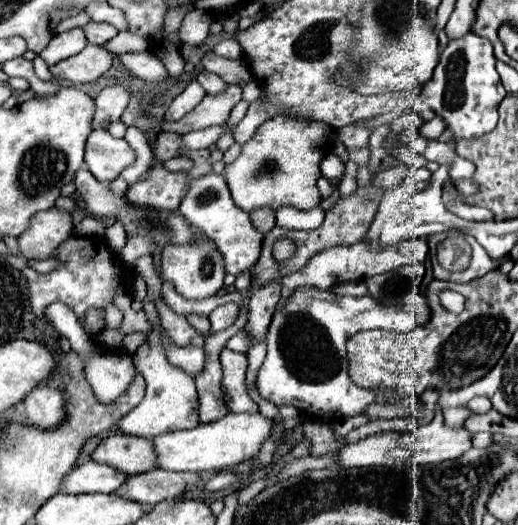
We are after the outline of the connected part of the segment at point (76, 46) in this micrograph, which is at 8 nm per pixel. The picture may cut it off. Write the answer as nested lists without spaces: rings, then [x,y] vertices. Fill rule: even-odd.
[[[70,29],[64,33],[58,33],[50,39],[48,47],[40,53],[40,57],[48,65],[56,65],[62,59],[68,59],[68,55],[76,55],[86,47],[86,35],[82,29]]]

